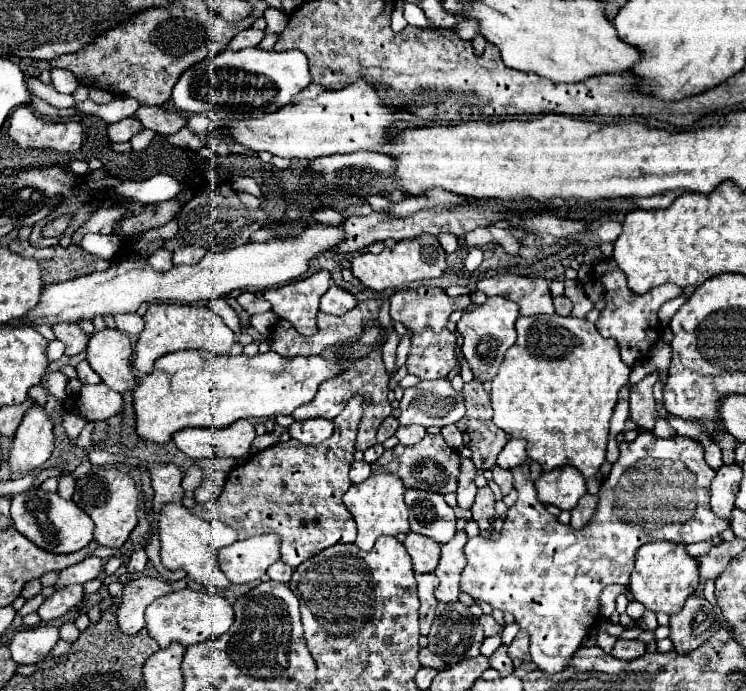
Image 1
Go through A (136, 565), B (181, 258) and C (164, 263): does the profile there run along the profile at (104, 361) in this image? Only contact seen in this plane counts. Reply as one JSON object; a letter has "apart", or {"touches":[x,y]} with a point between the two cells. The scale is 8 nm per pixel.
{"A":"apart","B":"apart","C":"apart"}

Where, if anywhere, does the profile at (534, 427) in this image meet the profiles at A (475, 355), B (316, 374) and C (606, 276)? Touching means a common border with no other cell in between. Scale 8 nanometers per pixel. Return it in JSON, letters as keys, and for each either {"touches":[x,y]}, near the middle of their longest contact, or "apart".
{"A":{"touches":[509,348]},"B":"apart","C":{"touches":[605,336]}}

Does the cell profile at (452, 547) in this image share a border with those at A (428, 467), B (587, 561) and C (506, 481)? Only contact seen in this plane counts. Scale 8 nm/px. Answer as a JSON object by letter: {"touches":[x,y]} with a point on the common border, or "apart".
{"A":"apart","B":{"touches":[464,565]},"C":"apart"}

